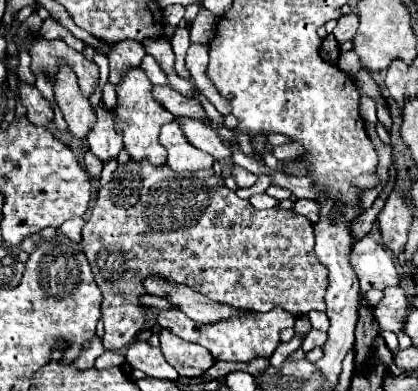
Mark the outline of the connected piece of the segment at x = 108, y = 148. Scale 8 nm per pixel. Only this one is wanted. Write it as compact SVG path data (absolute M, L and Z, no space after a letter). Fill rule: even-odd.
M99 104L97 110L97 122L91 128L87 142L89 142L89 150L101 160L101 162L109 162L115 156L119 156L119 152L123 150L121 144L121 136L117 136L117 132L113 132L113 114L107 106Z

